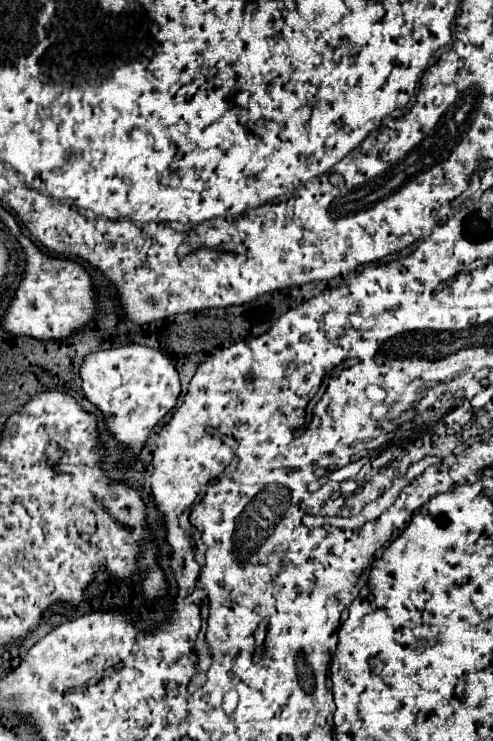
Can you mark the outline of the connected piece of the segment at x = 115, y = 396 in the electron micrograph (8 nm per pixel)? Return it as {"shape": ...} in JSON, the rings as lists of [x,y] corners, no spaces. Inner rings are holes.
{"shape":[[[137,344],[87,355],[81,367],[81,379],[85,397],[107,417],[107,431],[125,447],[123,467],[137,461],[149,433],[177,405],[181,393],[179,373],[171,359],[159,350]]]}

